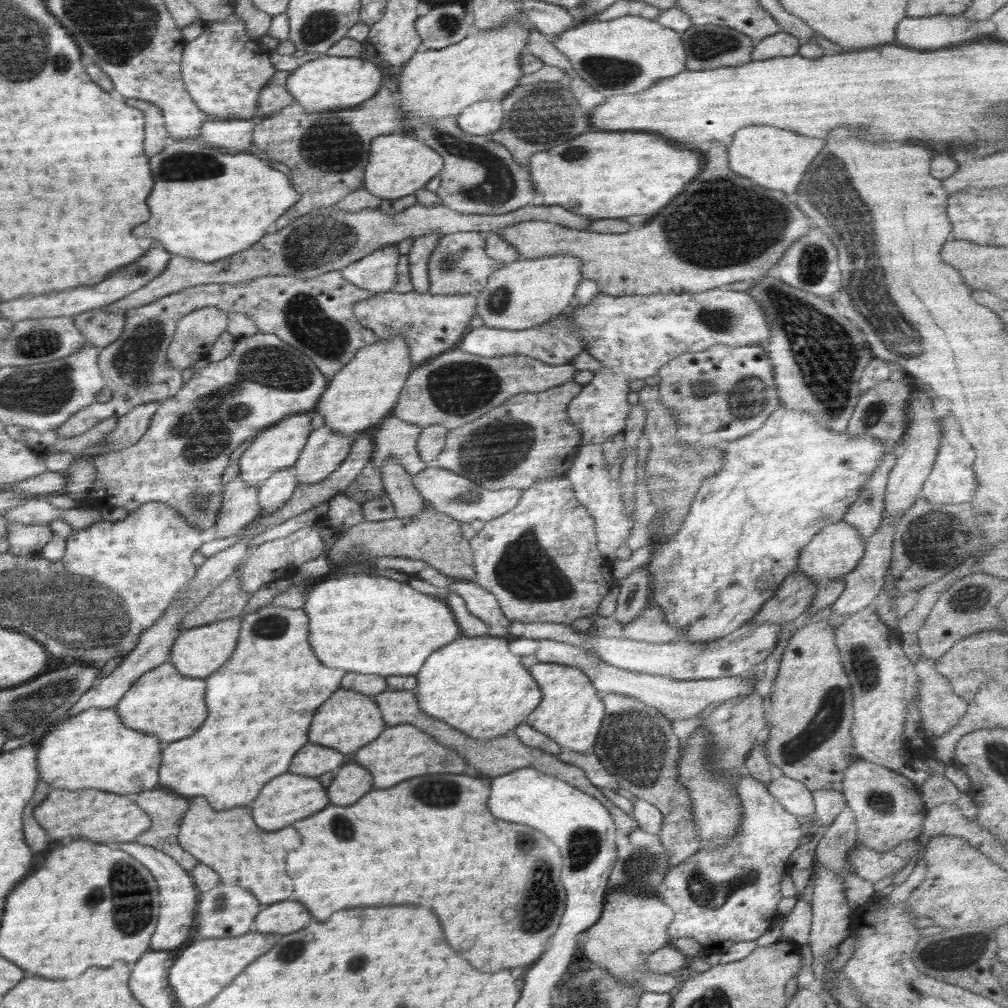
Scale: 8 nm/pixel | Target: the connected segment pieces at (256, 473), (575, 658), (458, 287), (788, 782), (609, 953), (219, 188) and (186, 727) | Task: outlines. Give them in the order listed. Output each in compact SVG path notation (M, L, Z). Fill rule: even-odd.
M314 410L294 413L262 430L239 458L238 475L250 485L260 486L272 473L292 467L314 430L312 420L314 420Z
M550 640L539 642L539 647L532 655L520 656L520 663L526 668L530 668L539 662L564 664L574 666L582 670L590 679L592 685L601 693L616 692L624 696L632 696L644 704L656 708L665 715L669 721L680 720L681 718L694 718L701 716L705 710L715 708L718 705L748 694L756 685L754 679L749 674L736 677L698 679L698 680L672 680L664 676L654 676L646 672L633 672L632 670L622 670L604 662L600 657L592 652L587 652L578 646L568 643L558 643Z
M457 232L438 239L428 258L427 275L430 282L429 293L433 295L477 294L488 282L490 274L506 264L489 258L485 251L486 242L479 232Z
M782 775L780 778L772 780L767 790L788 812L796 815L799 819L802 820L802 818L805 817L807 822L813 817L815 806L812 791L808 790L808 788L806 788L801 782L798 782L798 780Z
M616 887L616 889L606 893L598 921L594 925L590 925L590 928L586 929L583 934L585 958L591 963L606 967L618 981L622 981L626 985L638 983L640 993L644 991L668 993L676 986L677 979L673 978L671 974L662 975L650 972L646 968L646 957L650 953L671 944L672 939L668 934L668 925L672 923L672 919L674 919L674 911L664 903L658 894L636 893L628 888Z
M190 139L188 141L175 141L172 146L166 146L158 156L154 156L150 160L150 168L156 176L154 180L154 190L148 198L148 206L150 206L150 220L146 220L146 224L142 224L142 228L138 228L138 236L150 236L150 238L156 238L155 242L158 245L164 247L166 250L172 254L179 256L186 256L187 258L200 260L201 262L215 262L225 258L226 256L231 256L237 254L237 252L246 250L250 248L254 243L258 242L264 235L268 232L268 227L278 220L279 216L282 216L290 206L294 206L296 202L301 200L301 195L293 188L291 180L284 173L270 167L269 159L259 158L254 156L254 154L249 154L246 152L238 152L237 154L222 154L219 147L210 146L202 142L200 146L200 141Z
M169 660L136 678L132 688L120 698L114 710L126 727L154 733L163 746L192 736L208 716L205 679L182 676Z

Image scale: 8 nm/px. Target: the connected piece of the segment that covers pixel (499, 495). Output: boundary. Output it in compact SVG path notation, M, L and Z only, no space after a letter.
M428 465L422 471L412 475L412 484L426 500L428 507L438 510L463 522L472 522L480 519L492 520L506 514L514 508L520 500L522 491L517 488L504 488L502 490L490 490L478 486L470 479L450 471L450 469Z

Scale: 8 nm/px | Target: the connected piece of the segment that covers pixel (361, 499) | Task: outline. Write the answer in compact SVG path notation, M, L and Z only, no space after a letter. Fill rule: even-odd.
M369 461L362 468L360 474L352 481L352 484L340 493L344 493L344 495L354 499L361 505L376 497L380 497L382 493L386 494L384 487L381 472L376 470L372 466L372 462Z

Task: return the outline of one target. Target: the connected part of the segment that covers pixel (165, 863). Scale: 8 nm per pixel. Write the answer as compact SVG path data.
M136 840L132 842L124 842L124 844L118 844L118 848L122 848L122 851L130 853L130 855L136 857L140 863L154 875L155 880L158 883L158 892L160 895L159 906L159 919L154 930L154 936L150 941L150 950L172 950L172 948L181 948L186 942L190 930L192 930L192 924L194 924L194 918L196 917L196 904L198 904L198 898L200 892L197 890L192 875L186 869L183 869L171 856L164 854L152 846L146 846L140 844Z

